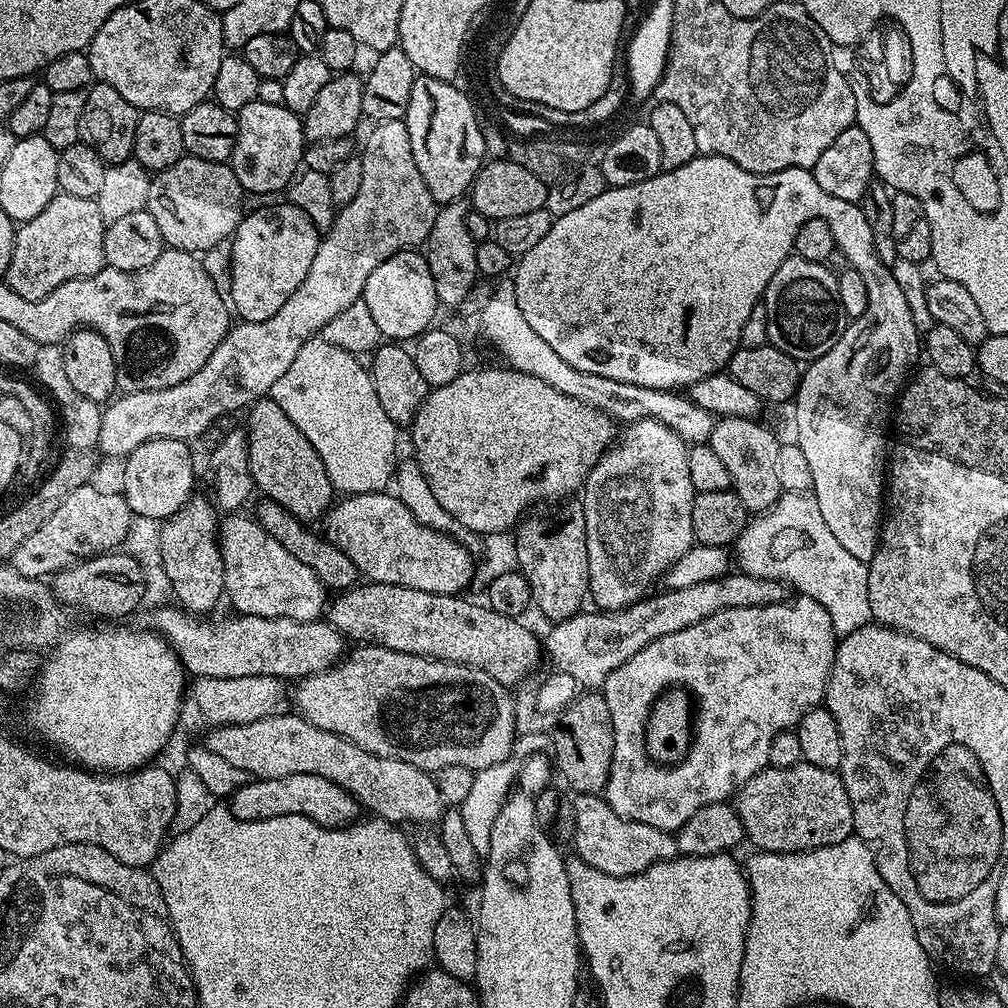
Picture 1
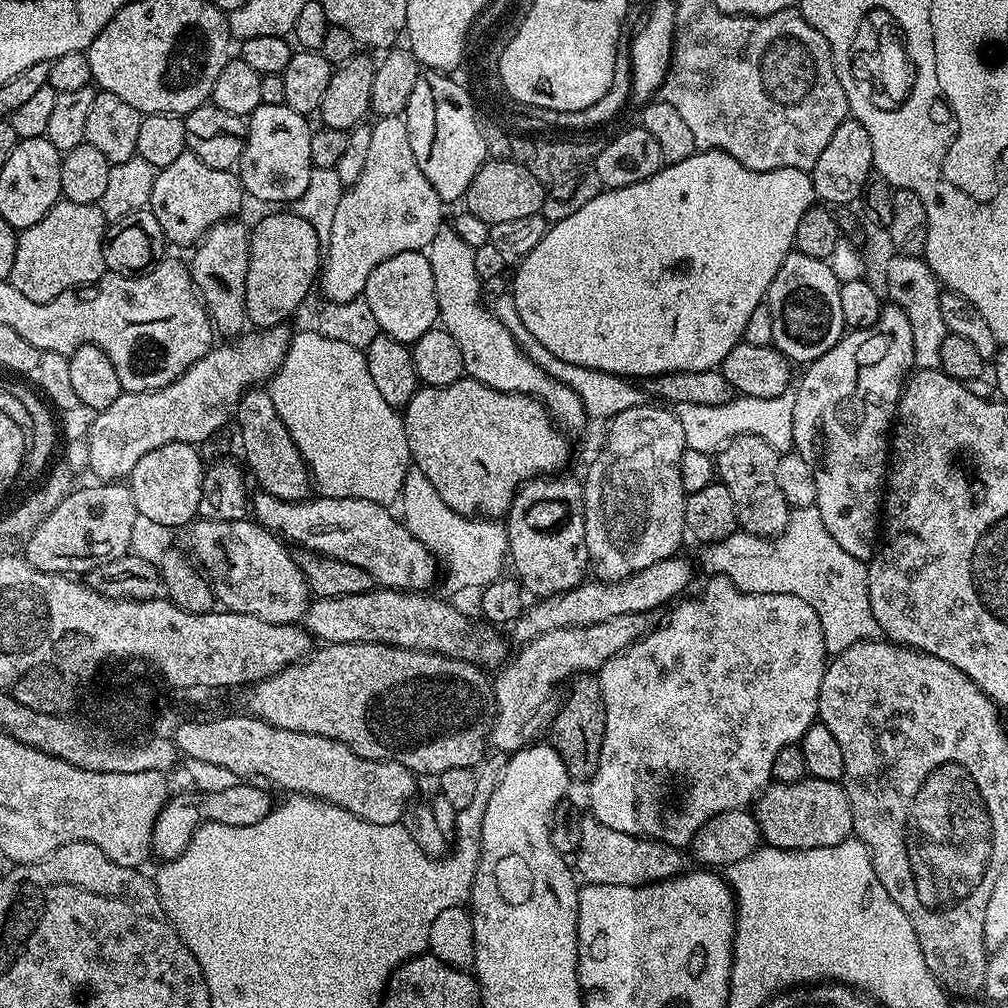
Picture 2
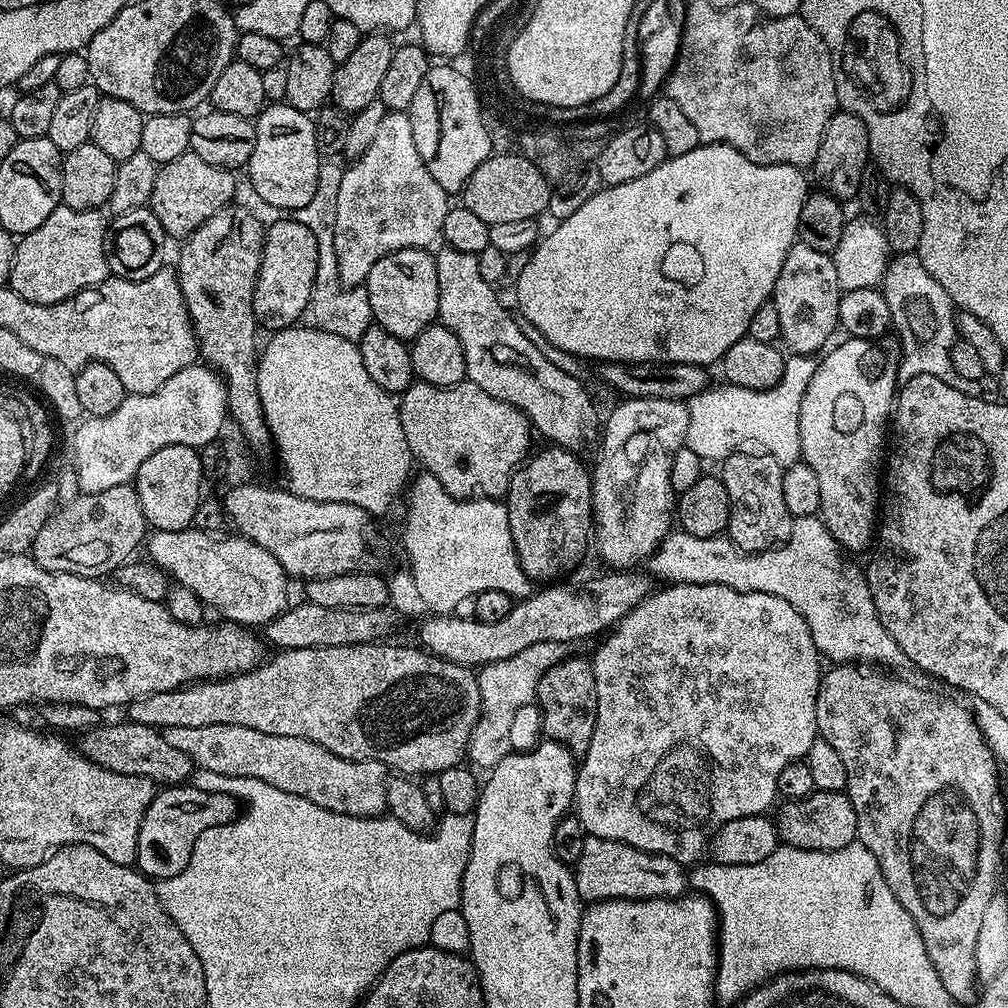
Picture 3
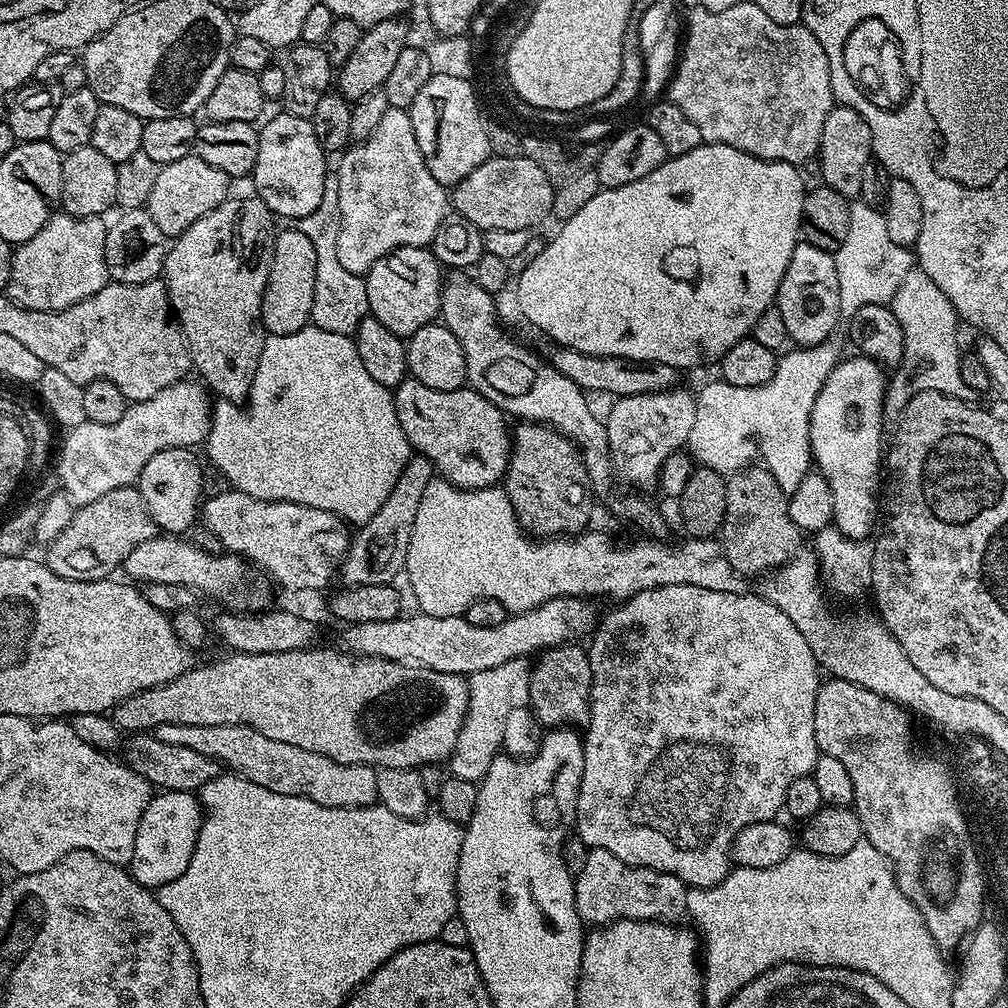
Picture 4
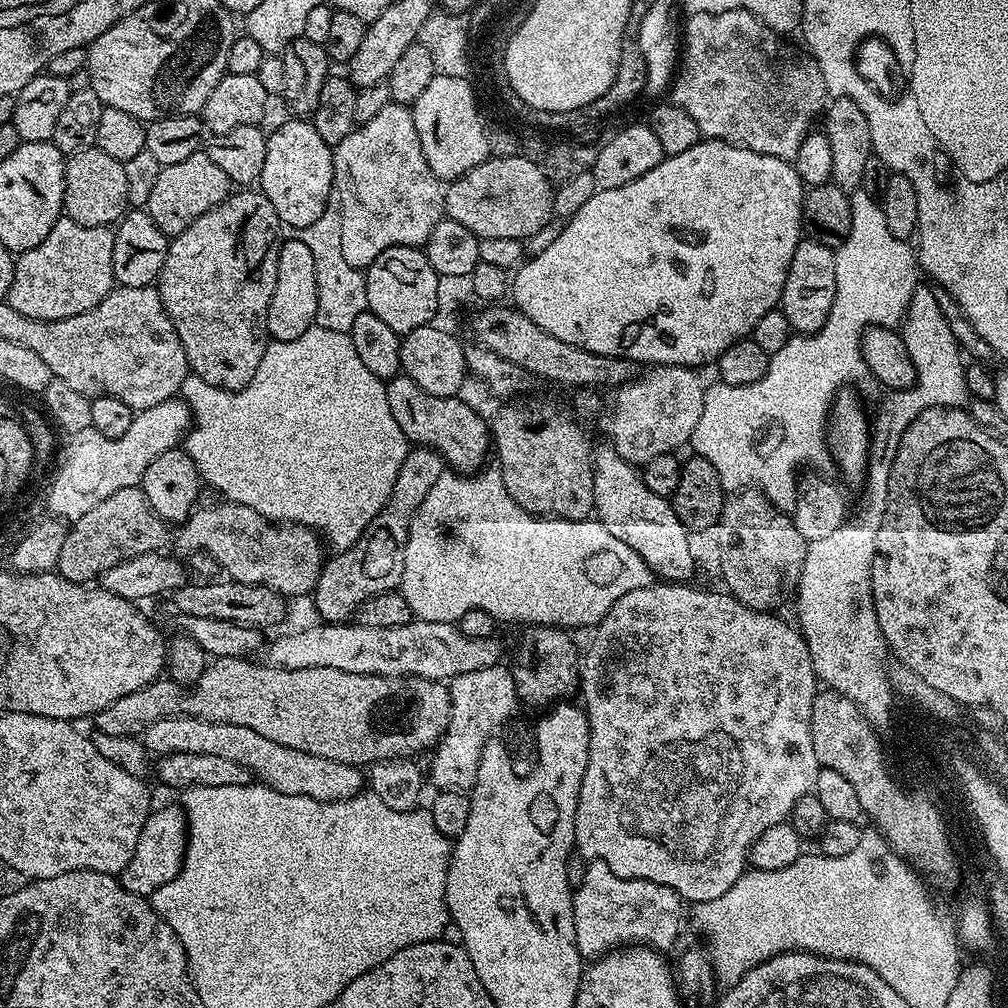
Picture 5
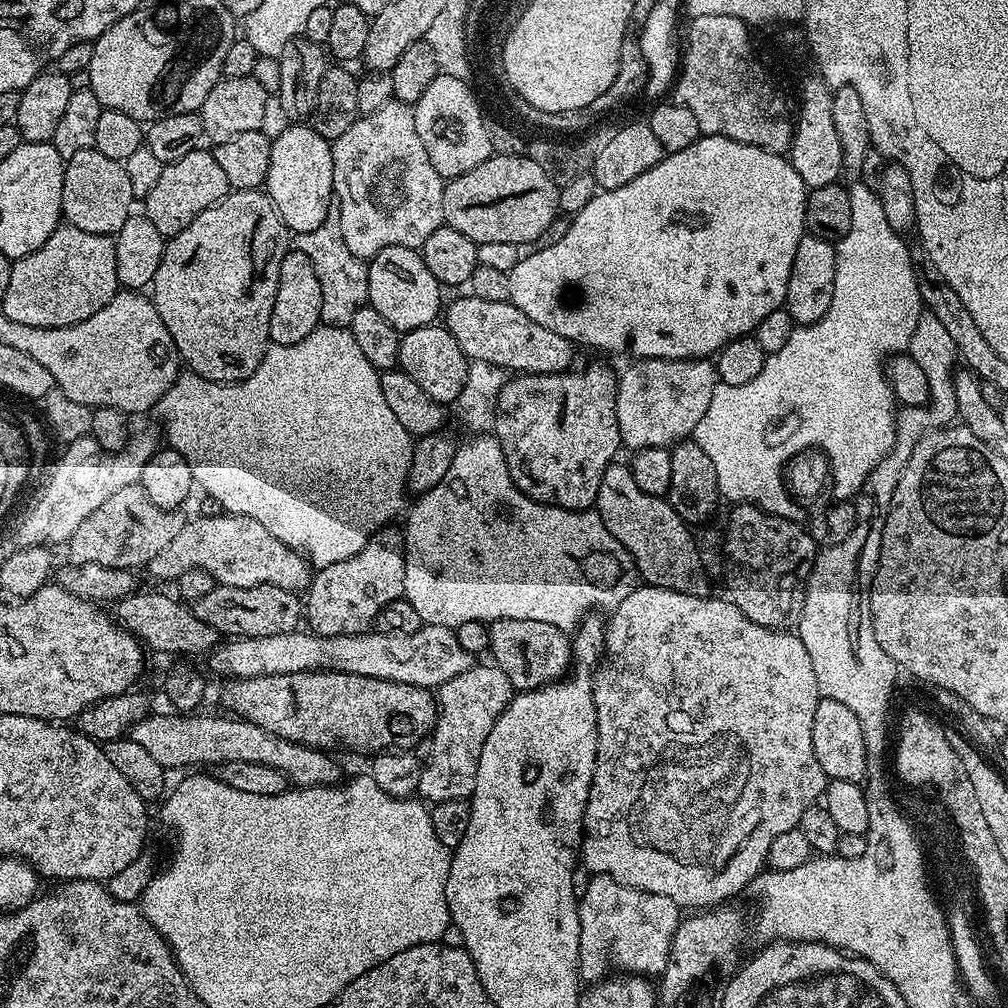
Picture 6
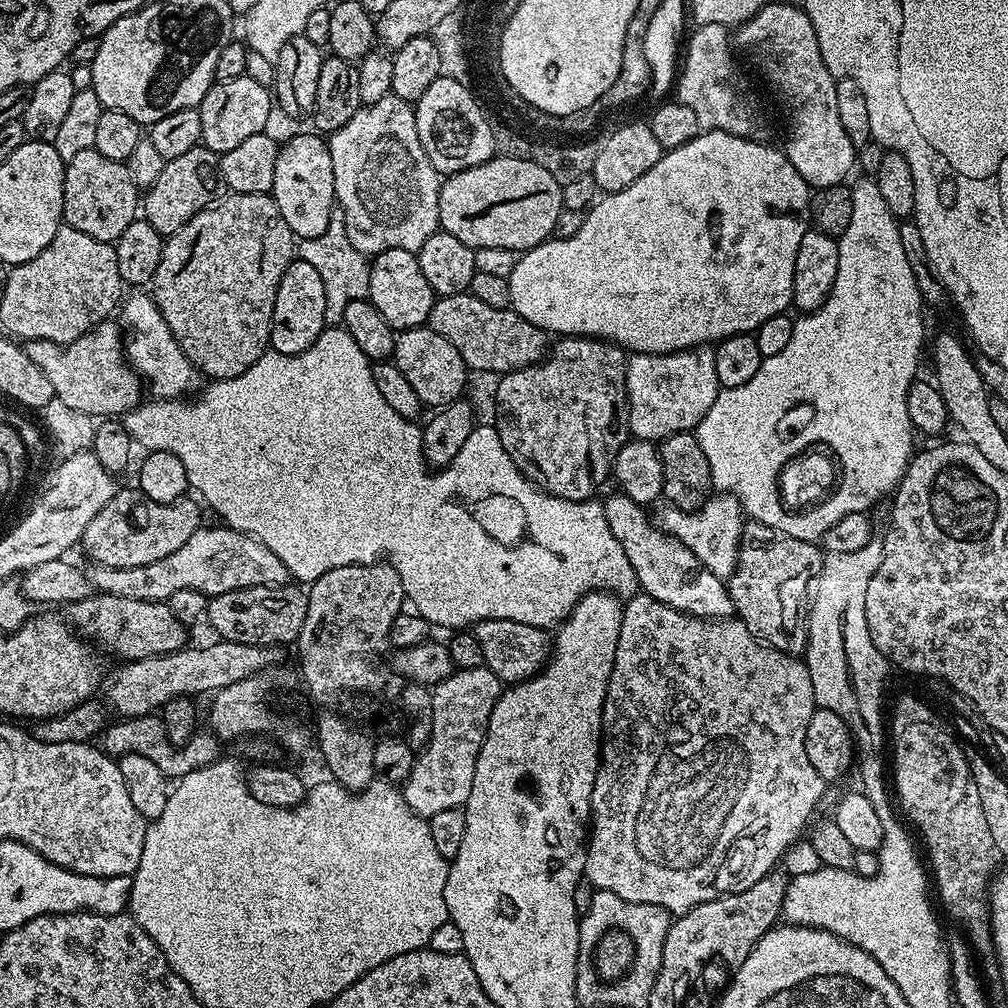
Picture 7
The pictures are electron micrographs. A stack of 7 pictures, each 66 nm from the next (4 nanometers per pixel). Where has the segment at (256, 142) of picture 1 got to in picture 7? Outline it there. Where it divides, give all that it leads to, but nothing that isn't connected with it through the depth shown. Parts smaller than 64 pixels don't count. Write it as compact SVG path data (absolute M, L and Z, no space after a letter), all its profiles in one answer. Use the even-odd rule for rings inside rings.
M300 132L280 144L278 162L274 164L274 186L270 193L293 237L300 240L317 238L322 234L329 225L332 208L337 205L334 170L330 166L325 137L308 132Z

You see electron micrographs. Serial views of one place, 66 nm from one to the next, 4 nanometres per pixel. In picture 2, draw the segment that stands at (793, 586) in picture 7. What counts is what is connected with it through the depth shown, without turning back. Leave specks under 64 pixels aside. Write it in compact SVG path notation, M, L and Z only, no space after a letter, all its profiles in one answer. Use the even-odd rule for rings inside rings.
M735 436L715 453L714 463L719 483L730 490L739 527L751 536L778 536L788 524L790 509L786 498L782 498L782 489L778 487L780 458L781 453L770 446L770 442L757 436Z

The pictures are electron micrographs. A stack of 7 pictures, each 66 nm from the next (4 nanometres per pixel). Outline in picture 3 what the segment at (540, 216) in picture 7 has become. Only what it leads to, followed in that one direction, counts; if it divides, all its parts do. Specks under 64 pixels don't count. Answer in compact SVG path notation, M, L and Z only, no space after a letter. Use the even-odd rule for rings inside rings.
M519 154L491 155L466 182L462 204L478 214L489 226L498 222L522 222L536 220L548 211L548 199L552 189L546 178L526 157Z

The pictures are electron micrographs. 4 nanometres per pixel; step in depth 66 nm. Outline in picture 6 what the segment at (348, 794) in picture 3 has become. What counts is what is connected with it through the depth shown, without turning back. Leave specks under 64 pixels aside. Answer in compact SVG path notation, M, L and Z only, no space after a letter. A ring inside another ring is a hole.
M149 714L144 717L143 720L137 722L130 733L130 737L134 742L138 742L139 745L151 753L151 757L164 767L165 770L172 770L172 768L188 768L184 770L192 770L195 764L209 764L209 766L215 766L217 764L225 764L226 762L258 762L262 766L272 766L274 770L280 770L282 774L288 779L289 785L295 786L297 789L301 788L327 788L329 786L336 786L341 783L342 777L340 777L340 768L331 760L327 751L319 748L308 748L305 744L299 744L298 742L290 742L286 738L278 738L278 734L270 734L270 730L266 730L262 726L258 726L254 722L249 720L242 720L239 718L233 718L231 715L223 714L224 716L200 716L201 714L171 714L172 716L155 716L155 714Z

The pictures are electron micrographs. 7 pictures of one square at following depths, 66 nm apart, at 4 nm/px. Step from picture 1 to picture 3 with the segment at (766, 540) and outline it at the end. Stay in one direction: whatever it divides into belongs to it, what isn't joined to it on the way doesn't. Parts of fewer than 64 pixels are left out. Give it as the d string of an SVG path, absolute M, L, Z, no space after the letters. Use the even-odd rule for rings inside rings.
M815 515L793 519L790 538L781 547L751 554L741 552L723 535L694 538L689 532L673 530L660 544L660 549L648 557L646 568L657 581L664 580L660 582L721 584L739 592L761 592L784 598L802 618L806 618L814 646L825 661L832 660L828 662L836 664L863 662L888 670L905 667L898 642L890 638L886 626L882 626L878 618L865 569L851 564L847 558L845 549L832 537L819 515Z

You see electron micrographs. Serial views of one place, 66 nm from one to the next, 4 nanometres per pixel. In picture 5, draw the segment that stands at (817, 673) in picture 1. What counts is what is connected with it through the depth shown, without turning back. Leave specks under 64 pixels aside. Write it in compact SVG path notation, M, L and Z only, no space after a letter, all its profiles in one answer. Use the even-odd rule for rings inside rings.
M653 582L642 586L638 590L630 590L630 594L622 594L618 602L611 606L608 613L600 620L592 633L592 641L588 644L588 652L583 653L582 667L580 670L579 695L584 695L582 707L588 714L588 725L590 726L590 750L588 751L588 761L586 762L586 774L582 774L582 786L578 794L578 806L576 807L576 817L574 818L574 834L576 842L575 851L584 857L586 861L601 860L614 870L622 879L649 879L650 882L660 883L662 886L668 886L676 891L684 902L689 905L710 902L714 898L722 898L734 882L749 867L749 852L755 844L755 840L760 835L766 834L766 830L772 826L778 826L780 823L787 821L792 815L794 802L798 798L809 795L815 789L816 779L820 773L820 763L814 754L814 738L812 737L812 707L814 698L818 691L818 681L816 671L812 669L812 659L808 644L800 635L795 627L792 628L784 620L779 620L776 614L772 612L759 612L742 602L738 602L727 591L707 592L704 588L691 588L693 585L688 582Z

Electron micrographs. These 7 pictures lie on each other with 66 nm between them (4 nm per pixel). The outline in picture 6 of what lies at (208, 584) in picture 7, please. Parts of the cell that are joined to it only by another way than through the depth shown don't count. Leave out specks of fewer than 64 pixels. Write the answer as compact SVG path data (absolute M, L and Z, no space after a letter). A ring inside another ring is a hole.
M219 515L200 516L197 520L189 519L185 522L182 530L178 530L174 542L170 542L170 546L166 546L159 552L158 558L154 558L146 565L146 572L149 572L156 580L176 582L187 571L201 568L206 570L206 574L214 577L217 584L225 584L226 586L269 584L270 586L282 586L282 590L290 590L294 593L307 589L308 585L311 584L314 572L309 561L296 549L286 546L281 540L274 538L274 534L270 534L270 530L266 530L266 526L262 526L262 522L258 522L249 516Z

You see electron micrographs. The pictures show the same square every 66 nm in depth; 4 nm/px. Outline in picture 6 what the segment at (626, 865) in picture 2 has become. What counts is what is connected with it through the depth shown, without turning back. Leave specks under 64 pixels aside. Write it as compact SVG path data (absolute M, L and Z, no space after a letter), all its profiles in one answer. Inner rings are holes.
M593 875L585 895L578 900L577 908L580 932L579 968L583 981L598 982L613 972L643 976L658 976L664 972L674 934L682 919L682 909L672 898L627 887L606 875Z

